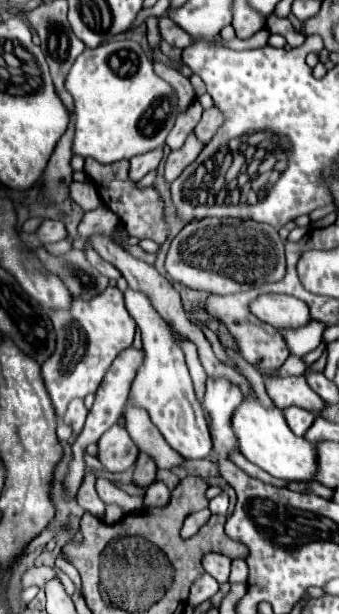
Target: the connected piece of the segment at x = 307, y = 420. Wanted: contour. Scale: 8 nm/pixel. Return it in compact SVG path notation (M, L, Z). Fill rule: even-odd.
M299 407L283 409L283 415L285 415L285 421L287 421L289 429L291 429L295 435L299 435L299 437L303 437L305 431L307 431L307 429L313 425L313 421L315 421L315 415L313 415L313 413L307 413L305 409L299 409Z

